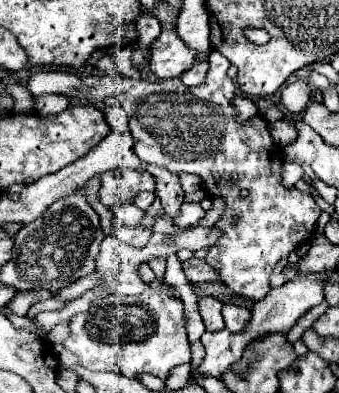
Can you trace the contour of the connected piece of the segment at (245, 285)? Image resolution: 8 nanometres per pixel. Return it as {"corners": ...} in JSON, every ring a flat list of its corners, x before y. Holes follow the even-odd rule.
{"corners":[[211,52,207,60,207,80,193,88,185,86,181,78,153,84,119,74,93,74,83,78,69,72,39,72,27,82,27,90,33,96,63,94,95,106,99,106,105,96,115,96,129,116,135,154,141,162,157,164,177,174,197,174,209,196,219,194,225,198,225,214,215,224,225,234,209,248,205,260,233,292,263,300,271,290,269,276,275,264,311,238,321,210,311,194,281,186,281,150,273,144,265,118,255,116,247,124,235,120,235,110,229,100,237,96,237,86,225,74,229,60,219,52],[241,190,249,190,249,196,241,198]]}

